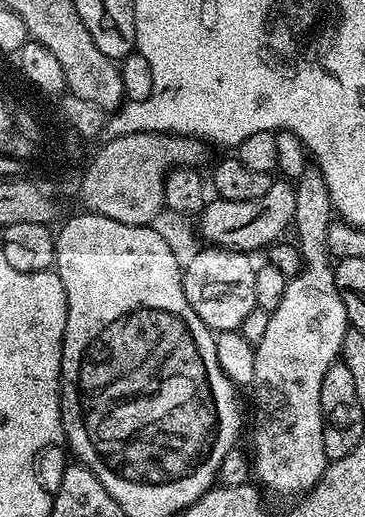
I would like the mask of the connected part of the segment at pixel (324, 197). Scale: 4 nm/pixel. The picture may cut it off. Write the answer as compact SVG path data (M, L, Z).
M309 166L301 174L301 178L294 185L295 190L295 223L293 225L294 239L299 246L299 253L303 259L303 268L296 276L290 277L285 286L285 294L281 294L281 303L277 305L277 310L273 310L269 318L269 327L265 329L265 334L261 337L261 342L255 345L255 382L253 391L255 391L255 417L250 417L249 432L251 428L251 452L253 459L250 461L249 468L253 473L254 479L258 481L264 489L268 488L271 492L276 492L279 496L295 496L291 498L299 498L311 491L311 487L317 483L323 476L323 472L329 463L325 454L325 442L321 442L321 378L325 378L325 370L329 370L329 366L333 366L339 359L343 350L343 339L349 327L347 311L345 310L345 302L341 302L341 294L335 285L335 270L333 267L333 259L327 253L327 239L331 236L331 216L333 220L333 209L331 206L331 195L325 186L325 180L321 174L321 170L314 166Z

